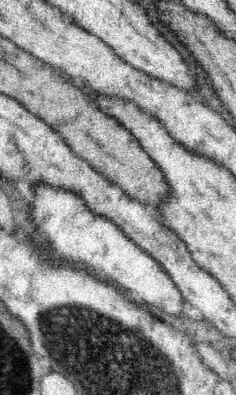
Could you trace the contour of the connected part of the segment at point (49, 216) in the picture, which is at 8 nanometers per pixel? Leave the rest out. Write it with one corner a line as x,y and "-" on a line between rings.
36,185
33,188
35,188
35,202
31,215
36,224
35,237
39,241
45,238
55,258
59,256
59,258
83,262
91,268
93,274
101,276
101,280
103,278
115,280
121,288
131,292
129,296
141,300
143,306
155,306
157,310
164,310
177,318
179,316
183,319
187,318
181,306
182,294
165,269
129,240
116,224
91,213
78,194
52,188
49,185

